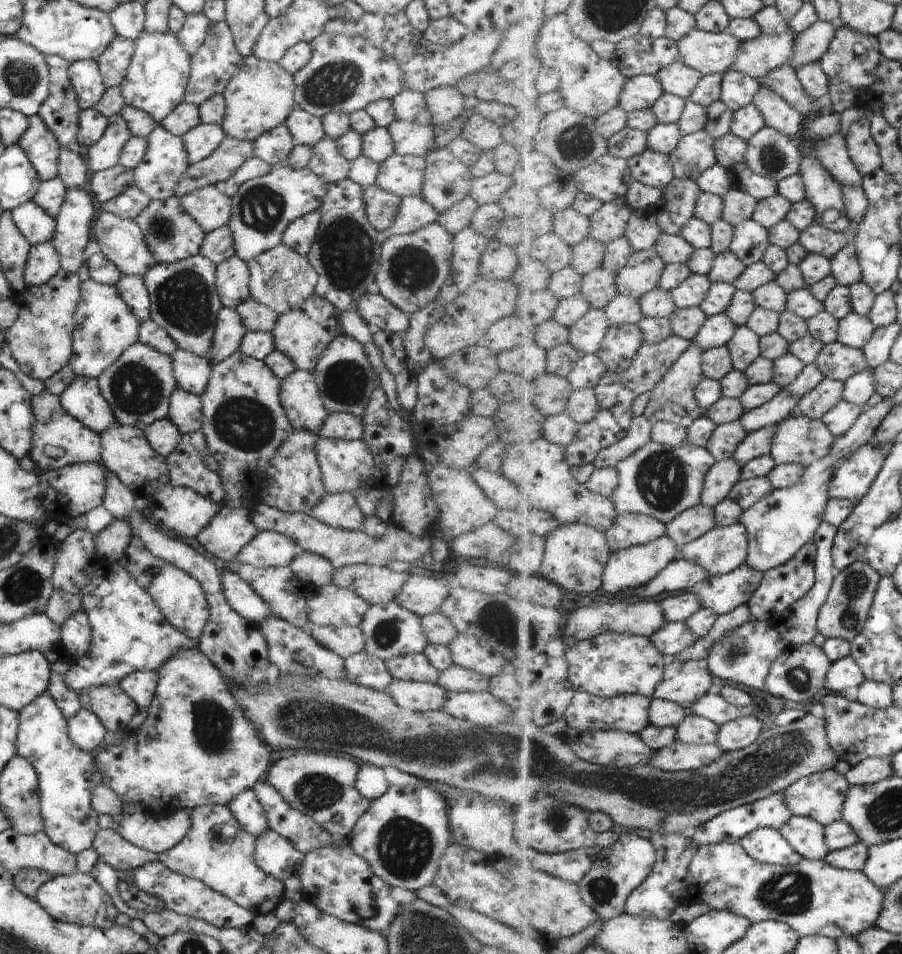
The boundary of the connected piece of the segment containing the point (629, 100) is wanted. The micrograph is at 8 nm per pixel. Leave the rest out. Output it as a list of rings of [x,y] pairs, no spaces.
[[[636,74],[626,81],[619,106],[629,114],[637,110],[652,109],[665,93],[658,75]]]

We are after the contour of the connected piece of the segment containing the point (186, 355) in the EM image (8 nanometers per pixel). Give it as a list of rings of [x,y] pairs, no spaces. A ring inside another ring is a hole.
[[[176,349],[170,356],[177,388],[200,396],[208,384],[212,364],[208,358],[184,349]]]

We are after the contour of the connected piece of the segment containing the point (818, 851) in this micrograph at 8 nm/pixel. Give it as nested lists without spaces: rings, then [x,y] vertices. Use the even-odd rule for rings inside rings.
[[[795,814],[781,831],[804,859],[827,860],[832,852],[827,827],[815,818]]]

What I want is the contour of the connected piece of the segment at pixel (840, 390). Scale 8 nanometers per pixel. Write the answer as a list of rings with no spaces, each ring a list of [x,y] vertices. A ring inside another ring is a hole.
[[[826,377],[818,388],[805,394],[799,402],[799,412],[813,419],[823,419],[845,400],[846,383]]]

